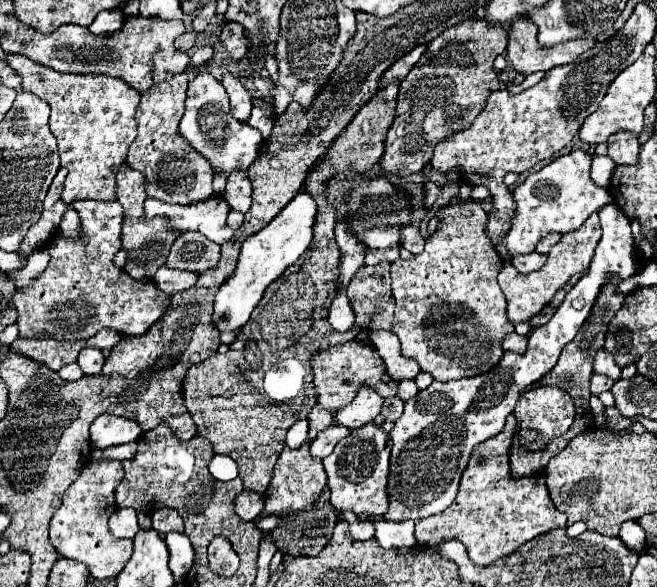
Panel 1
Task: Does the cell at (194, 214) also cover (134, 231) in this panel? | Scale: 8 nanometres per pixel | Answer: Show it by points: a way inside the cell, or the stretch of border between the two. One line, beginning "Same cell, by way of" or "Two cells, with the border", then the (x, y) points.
Two cells, with the border (144, 217), (167, 217), (169, 227), (171, 227), (171, 229), (175, 229), (176, 232), (181, 233)

